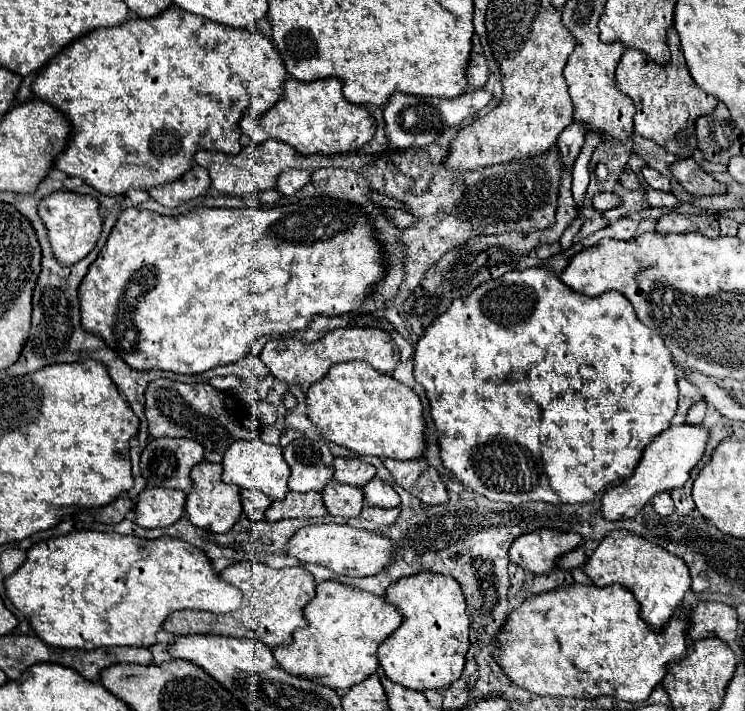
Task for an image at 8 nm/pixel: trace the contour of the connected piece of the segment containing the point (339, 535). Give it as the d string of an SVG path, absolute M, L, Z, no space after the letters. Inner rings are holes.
M323 524L323 526L307 526L299 530L291 542L287 542L287 554L297 558L299 562L313 562L333 570L335 574L363 578L371 574L379 574L385 566L389 566L395 558L395 544L387 536L359 530L347 524Z

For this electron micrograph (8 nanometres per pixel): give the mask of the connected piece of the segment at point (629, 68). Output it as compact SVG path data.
M673 26L669 28L669 50L671 50L669 64L655 66L651 60L643 56L643 52L627 48L617 66L617 88L627 96L631 96L635 102L637 108L633 118L635 134L655 140L659 146L681 158L689 158L697 148L695 118L711 114L713 108L717 106L717 98L703 92L691 78L679 46L679 34L675 32Z

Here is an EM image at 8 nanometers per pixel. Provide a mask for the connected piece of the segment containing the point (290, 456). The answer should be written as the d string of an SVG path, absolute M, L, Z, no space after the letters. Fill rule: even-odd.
M297 438L283 448L283 456L291 466L289 488L295 492L321 492L333 478L333 456L325 440Z

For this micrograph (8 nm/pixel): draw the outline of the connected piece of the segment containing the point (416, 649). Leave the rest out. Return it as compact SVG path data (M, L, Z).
M421 572L413 576L405 576L399 582L387 588L387 600L399 608L405 616L403 624L379 646L377 656L383 672L389 680L411 688L411 690L429 690L429 688L447 688L453 684L465 666L465 654L469 650L469 616L465 614L465 596L451 576Z

